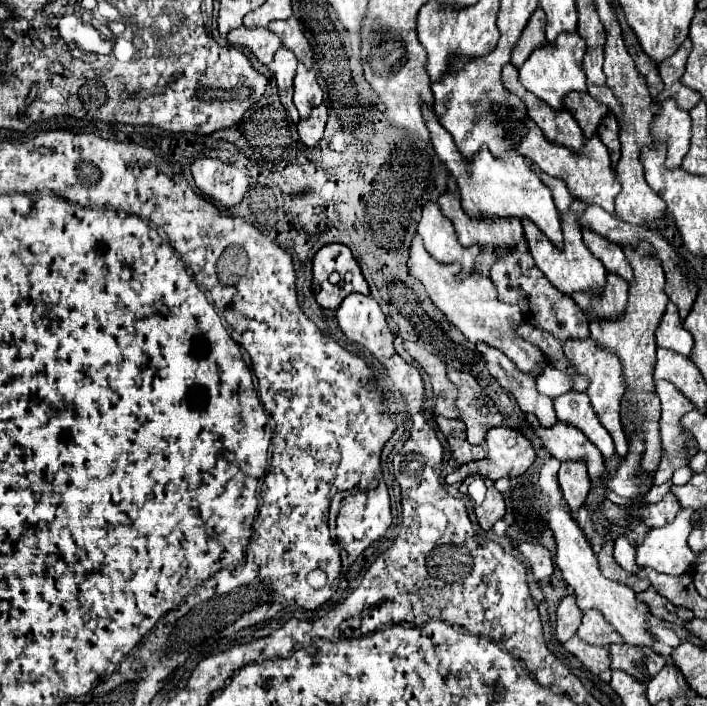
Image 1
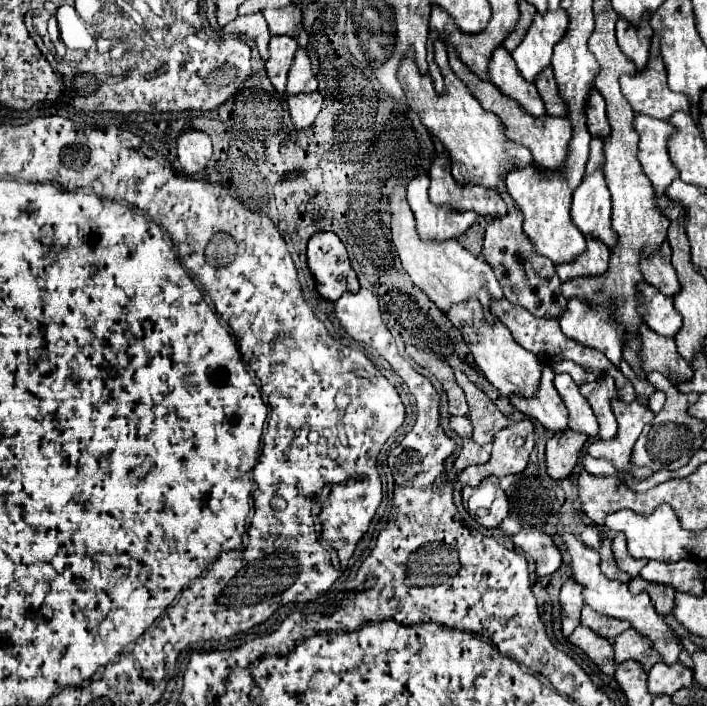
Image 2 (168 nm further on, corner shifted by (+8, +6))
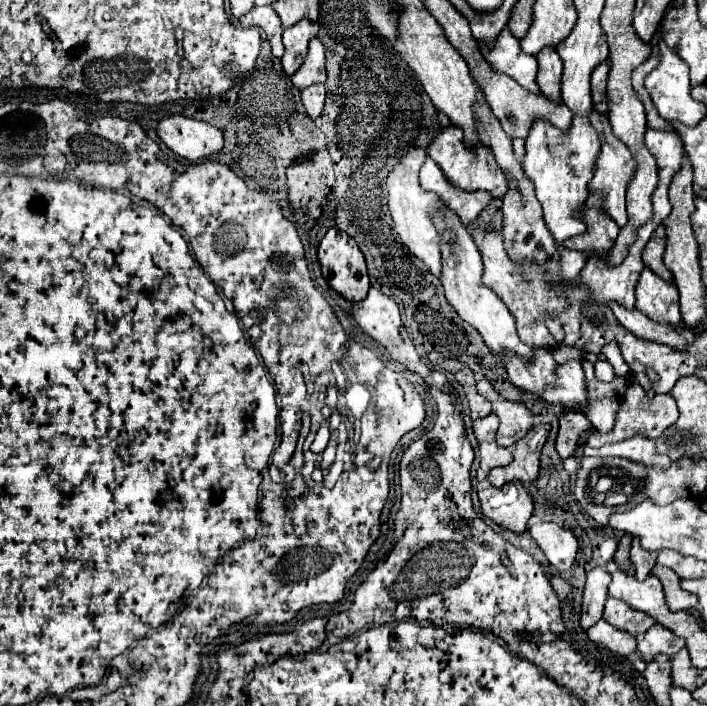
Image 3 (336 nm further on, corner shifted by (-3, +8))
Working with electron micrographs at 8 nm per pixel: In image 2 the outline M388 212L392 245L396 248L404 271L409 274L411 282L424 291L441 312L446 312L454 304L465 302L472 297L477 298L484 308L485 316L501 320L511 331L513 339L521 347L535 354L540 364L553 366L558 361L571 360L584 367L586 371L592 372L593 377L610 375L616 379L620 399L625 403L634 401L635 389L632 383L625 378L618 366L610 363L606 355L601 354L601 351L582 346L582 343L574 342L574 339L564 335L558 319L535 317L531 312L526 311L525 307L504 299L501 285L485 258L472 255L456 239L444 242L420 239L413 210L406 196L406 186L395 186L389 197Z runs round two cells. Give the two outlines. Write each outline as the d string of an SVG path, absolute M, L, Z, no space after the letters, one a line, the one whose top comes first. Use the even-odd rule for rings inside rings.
M395 186L389 197L388 212L392 245L395 246L402 267L406 274L409 274L411 282L424 291L441 312L446 312L454 304L474 297L484 308L485 316L491 318L490 303L493 299L504 298L504 294L493 269L486 263L485 258L472 255L456 239L444 242L420 239L413 210L406 196L406 186Z
M504 298L493 299L492 303L490 303L490 311L493 318L501 320L504 325L509 328L513 339L515 339L521 347L535 354L540 364L553 366L558 361L571 360L581 365L581 367L584 367L586 371L592 372L593 377L600 377L606 374L610 375L610 377L616 379L616 387L620 399L625 403L634 401L635 389L632 383L621 373L618 366L610 363L606 355L601 354L601 351L582 346L582 343L574 342L574 339L570 339L570 337L564 335L563 331L561 331L558 319L535 317L531 312L526 311L525 307L511 303Z

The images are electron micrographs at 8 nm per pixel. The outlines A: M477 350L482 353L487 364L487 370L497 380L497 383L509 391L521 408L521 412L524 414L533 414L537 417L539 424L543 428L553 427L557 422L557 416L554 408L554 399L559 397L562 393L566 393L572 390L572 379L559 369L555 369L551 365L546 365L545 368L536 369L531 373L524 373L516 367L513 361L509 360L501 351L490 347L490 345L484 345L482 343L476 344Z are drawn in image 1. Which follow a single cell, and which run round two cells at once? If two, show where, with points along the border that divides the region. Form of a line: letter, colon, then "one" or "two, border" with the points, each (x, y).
A: two, border (541, 369), (536, 376), (535, 387), (553, 400)

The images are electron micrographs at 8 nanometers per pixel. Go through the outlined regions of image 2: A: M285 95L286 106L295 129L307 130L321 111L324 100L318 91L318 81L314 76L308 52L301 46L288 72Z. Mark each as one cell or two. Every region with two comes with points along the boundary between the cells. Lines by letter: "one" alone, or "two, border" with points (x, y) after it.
A: two, border (317, 91), (301, 92), (286, 96)

